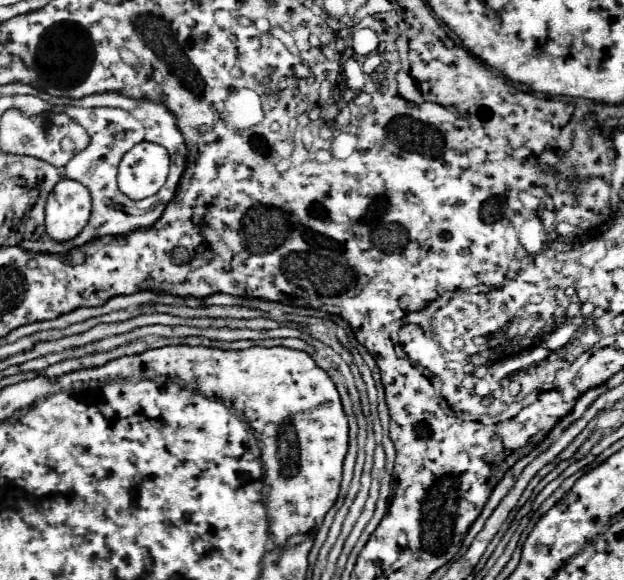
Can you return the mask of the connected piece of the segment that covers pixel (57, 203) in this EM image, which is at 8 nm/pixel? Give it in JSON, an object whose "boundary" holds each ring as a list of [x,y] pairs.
{"boundary":[[[72,179],[56,183],[46,201],[46,233],[56,241],[76,237],[90,217],[90,195]]]}

